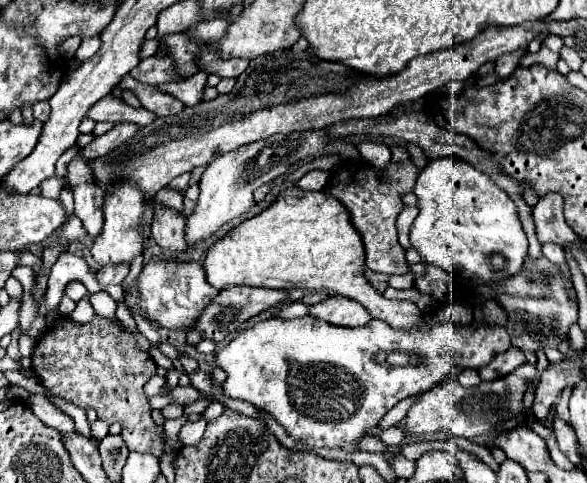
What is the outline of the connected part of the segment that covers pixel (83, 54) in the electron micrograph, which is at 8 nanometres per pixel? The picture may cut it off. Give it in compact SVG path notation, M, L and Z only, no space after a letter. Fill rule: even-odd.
M84 38L82 46L78 48L74 58L78 62L86 62L90 56L94 56L94 52L98 52L98 48L100 48L100 38Z

